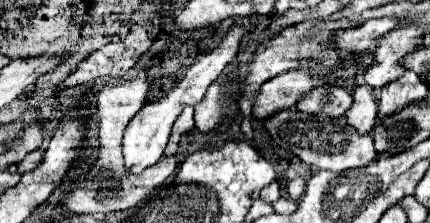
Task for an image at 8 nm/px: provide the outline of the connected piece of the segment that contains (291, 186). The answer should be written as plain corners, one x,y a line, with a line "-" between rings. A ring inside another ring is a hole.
296,178
295,180
288,182
287,191
294,200
298,200
306,188
306,181
302,178

